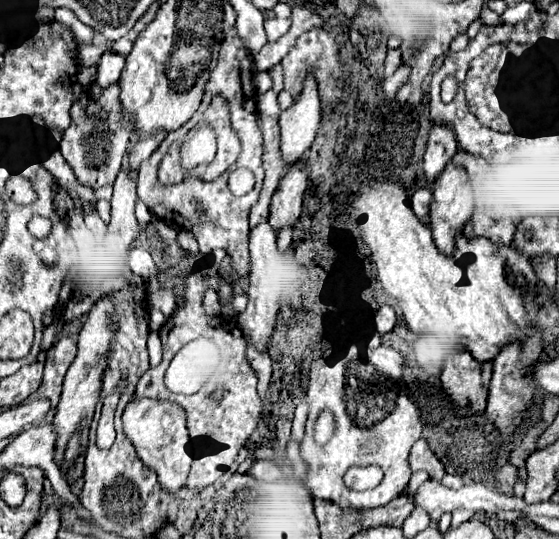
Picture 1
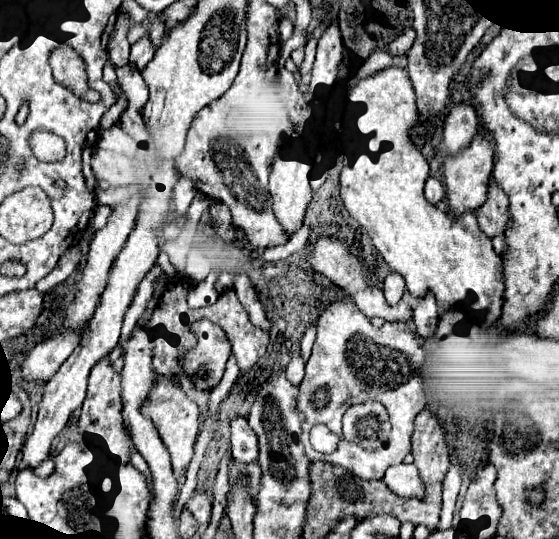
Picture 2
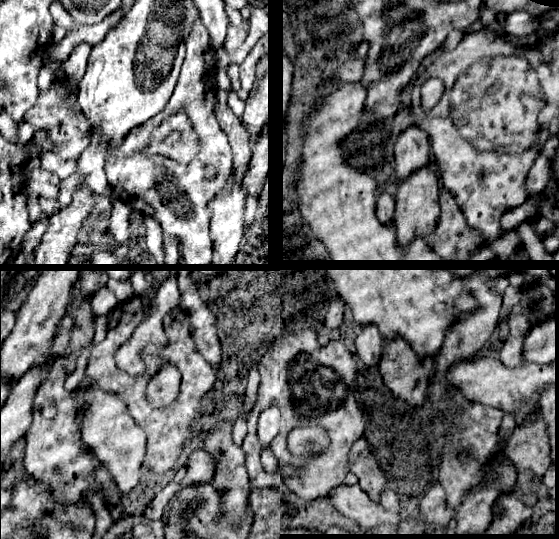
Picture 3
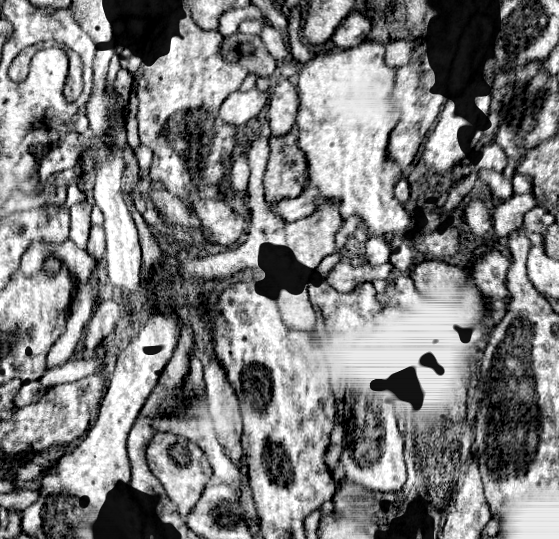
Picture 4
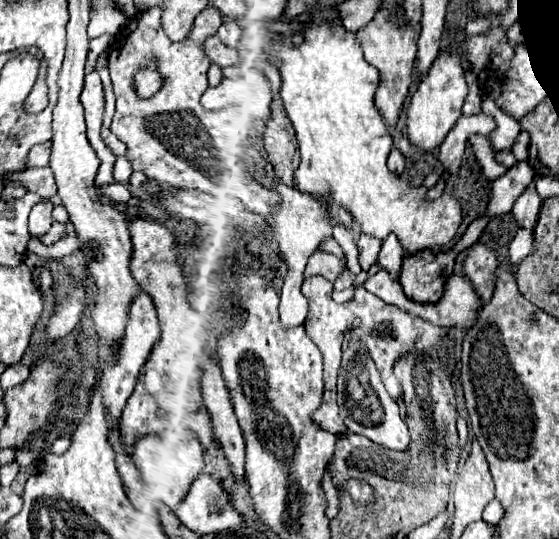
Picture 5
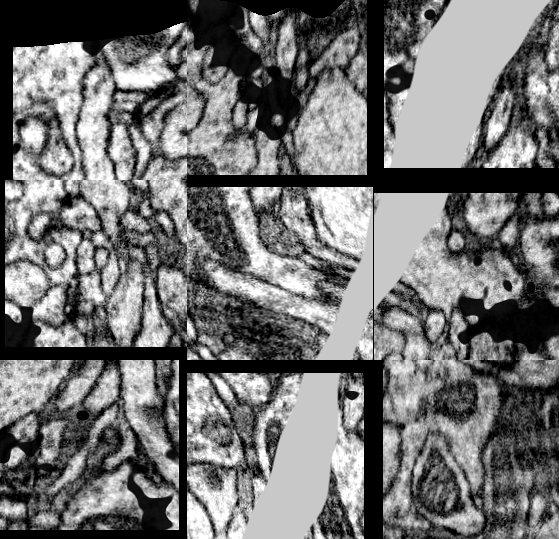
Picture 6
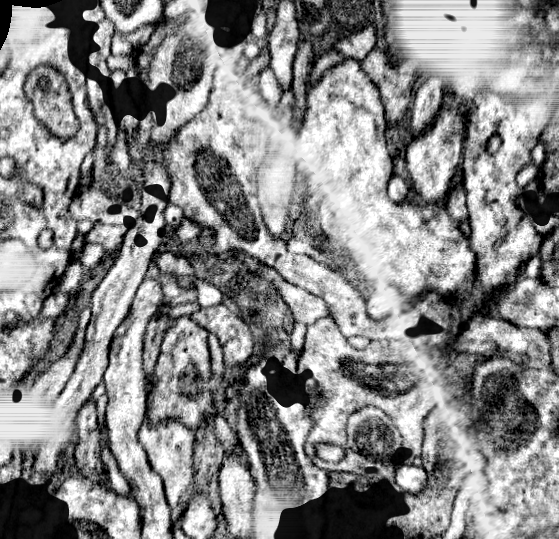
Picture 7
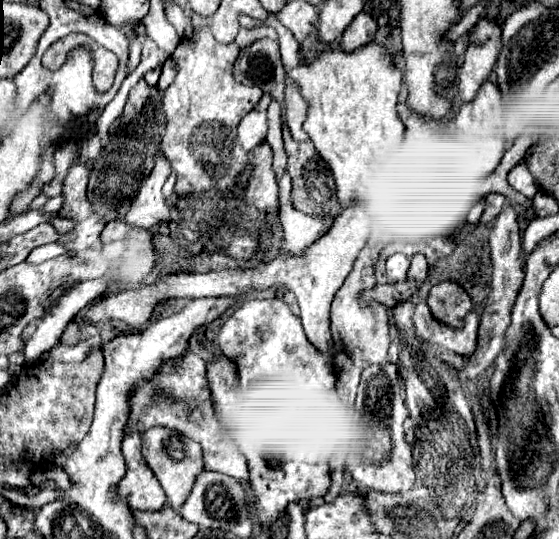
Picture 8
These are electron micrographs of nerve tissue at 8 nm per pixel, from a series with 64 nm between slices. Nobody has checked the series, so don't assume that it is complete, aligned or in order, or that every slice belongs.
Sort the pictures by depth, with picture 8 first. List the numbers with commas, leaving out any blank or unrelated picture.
8, 4, 5, 6, 7, 2, 3, 1

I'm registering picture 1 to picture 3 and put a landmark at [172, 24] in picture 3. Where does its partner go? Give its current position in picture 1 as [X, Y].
[203, 28]

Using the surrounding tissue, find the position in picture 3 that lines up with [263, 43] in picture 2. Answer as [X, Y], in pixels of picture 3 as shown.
[199, 62]

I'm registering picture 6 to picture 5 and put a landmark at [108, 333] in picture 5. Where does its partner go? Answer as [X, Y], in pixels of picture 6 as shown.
[134, 376]

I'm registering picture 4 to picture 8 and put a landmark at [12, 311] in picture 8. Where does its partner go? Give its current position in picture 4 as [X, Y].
[25, 333]

